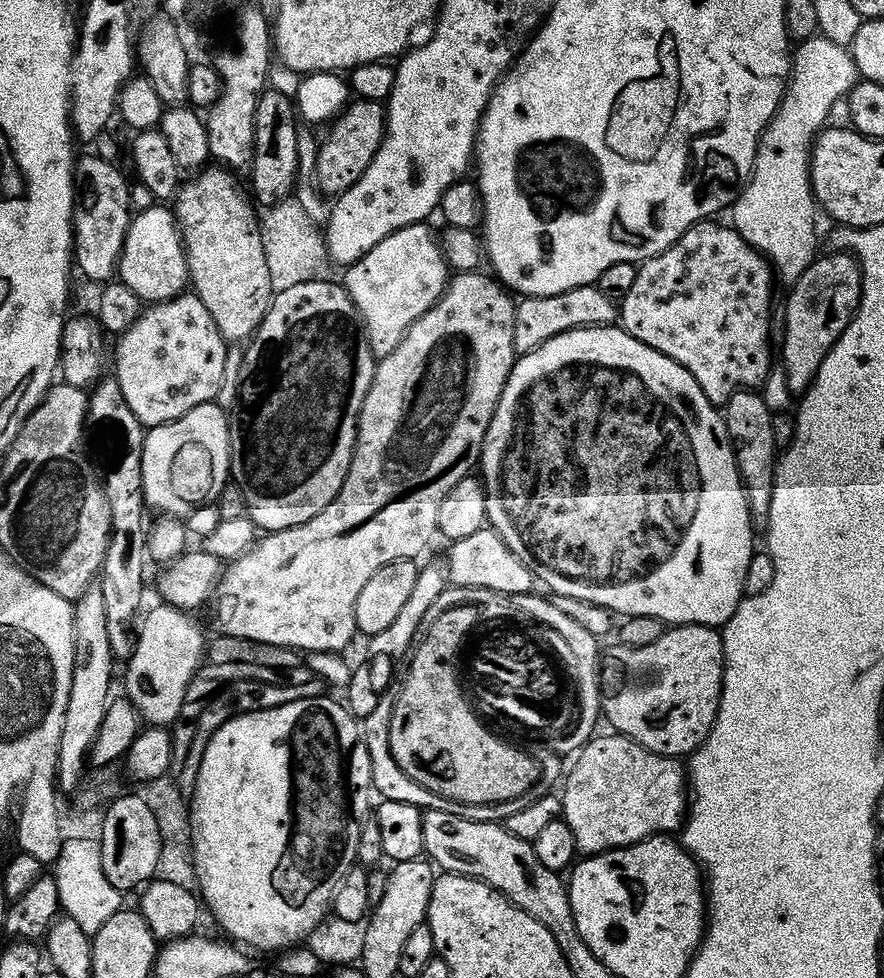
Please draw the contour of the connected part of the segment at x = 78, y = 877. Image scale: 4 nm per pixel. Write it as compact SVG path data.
M68 840L61 843L61 850L52 869L52 875L58 883L61 909L88 935L95 935L107 918L121 911L123 893L111 886L102 870L101 844L99 840Z

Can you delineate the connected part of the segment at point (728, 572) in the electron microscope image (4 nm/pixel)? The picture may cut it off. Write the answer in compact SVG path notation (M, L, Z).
M606 324L594 326L593 328L575 328L569 332L558 334L546 342L542 342L542 346L530 350L525 356L516 357L510 374L504 383L502 394L498 398L498 406L490 418L490 426L486 430L486 438L482 442L482 450L480 451L478 461L478 476L484 486L486 514L488 515L487 523L499 534L502 542L506 542L506 546L510 546L510 550L514 550L514 554L518 554L518 558L522 558L524 565L532 571L533 577L539 583L541 580L549 588L549 590L547 589L549 593L581 599L582 602L586 603L594 603L599 607L608 609L612 614L621 612L619 615L624 618L629 616L653 616L664 621L665 625L668 626L678 624L723 626L727 624L736 607L740 605L740 601L744 596L746 569L750 567L750 558L754 551L754 545L752 545L754 521L746 502L744 483L740 480L740 471L732 453L732 443L728 441L728 431L724 425L724 417L718 411L717 405L711 404L706 398L706 394L702 394L702 386L698 386L698 382L694 382L694 374L690 374L690 370L686 370L678 362L671 360L666 354L646 346L646 342L638 342L638 338L630 335L625 328Z

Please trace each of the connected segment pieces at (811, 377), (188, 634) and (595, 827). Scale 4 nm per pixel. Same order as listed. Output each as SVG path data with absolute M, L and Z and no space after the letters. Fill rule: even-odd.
M843 250L829 251L829 256L817 255L809 268L793 281L788 288L788 305L784 308L784 361L782 367L786 382L792 394L802 394L816 380L818 366L822 366L822 358L838 342L838 338L846 330L846 326L856 315L856 307L860 305L862 291L862 274L860 262L850 252Z
M163 602L157 605L149 610L142 624L139 623L133 654L126 661L128 669L124 672L123 695L140 711L141 721L152 726L172 726L175 720L181 719L180 711L189 695L188 687L193 687L195 672L205 659L206 637L187 611Z
M593 735L575 753L572 769L567 769L562 780L562 818L574 830L574 842L584 854L606 852L609 848L625 848L648 836L672 834L683 825L690 804L690 788L686 783L686 768L675 756L663 756L635 744L628 736Z

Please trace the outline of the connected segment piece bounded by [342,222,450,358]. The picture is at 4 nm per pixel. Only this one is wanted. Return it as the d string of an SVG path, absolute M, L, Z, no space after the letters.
M417 222L402 230L394 230L374 250L360 260L347 265L348 272L342 283L348 297L360 311L370 350L376 357L390 354L406 334L409 326L418 319L444 292L450 279L448 261L445 260L441 241L428 229L429 225Z

